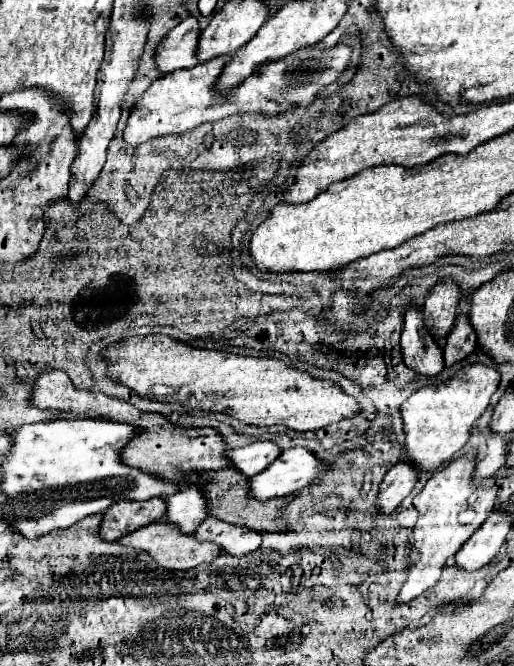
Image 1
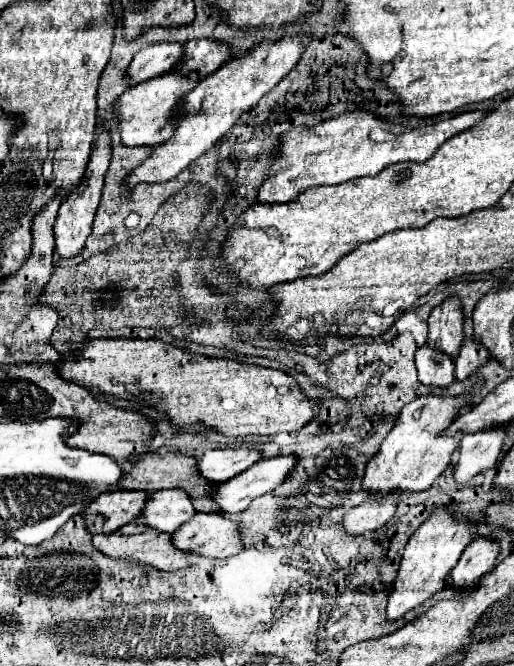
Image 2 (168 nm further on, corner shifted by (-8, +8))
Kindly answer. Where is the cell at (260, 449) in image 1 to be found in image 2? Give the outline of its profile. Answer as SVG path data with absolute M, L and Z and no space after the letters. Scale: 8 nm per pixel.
M214 449L196 459L198 473L212 483L224 483L260 459L252 449Z

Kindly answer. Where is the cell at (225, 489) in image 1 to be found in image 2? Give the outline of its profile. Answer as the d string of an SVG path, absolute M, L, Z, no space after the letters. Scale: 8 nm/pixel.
M148 453L144 457L136 457L136 461L130 461L130 469L124 471L124 481L120 481L120 489L128 491L162 491L162 489L184 489L188 497L192 497L192 505L200 513L218 513L216 503L210 497L210 487L214 485L206 481L198 469L196 469L196 459L182 455L182 453Z

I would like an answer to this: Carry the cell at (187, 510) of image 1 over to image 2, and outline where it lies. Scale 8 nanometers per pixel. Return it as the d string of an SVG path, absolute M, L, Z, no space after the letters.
M168 489L148 495L140 519L160 533L174 533L182 523L192 519L194 513L192 501L182 489Z

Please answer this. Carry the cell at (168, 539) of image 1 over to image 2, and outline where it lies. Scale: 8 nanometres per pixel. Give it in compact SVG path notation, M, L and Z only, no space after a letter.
M128 523L128 525L122 525L120 529L116 529L114 533L100 533L100 535L94 535L92 537L92 543L94 547L108 555L108 557L116 557L116 559L126 559L134 565L150 565L158 571L176 571L176 569L182 569L186 567L186 559L190 557L188 553L184 551L178 551L174 545L172 545L172 537L168 533L160 533L160 531L154 531L146 525L138 525L138 523Z

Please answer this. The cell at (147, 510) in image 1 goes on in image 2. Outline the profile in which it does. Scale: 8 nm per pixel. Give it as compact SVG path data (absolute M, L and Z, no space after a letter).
M118 489L112 493L102 493L102 497L96 497L84 513L80 513L86 521L88 533L112 533L114 529L120 529L124 523L130 523L140 517L142 505L146 503L144 491L126 491Z

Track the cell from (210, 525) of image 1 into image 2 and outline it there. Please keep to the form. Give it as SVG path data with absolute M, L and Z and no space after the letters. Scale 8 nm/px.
M196 513L190 521L172 533L172 543L184 553L196 553L208 559L222 559L240 553L238 525L222 515Z

